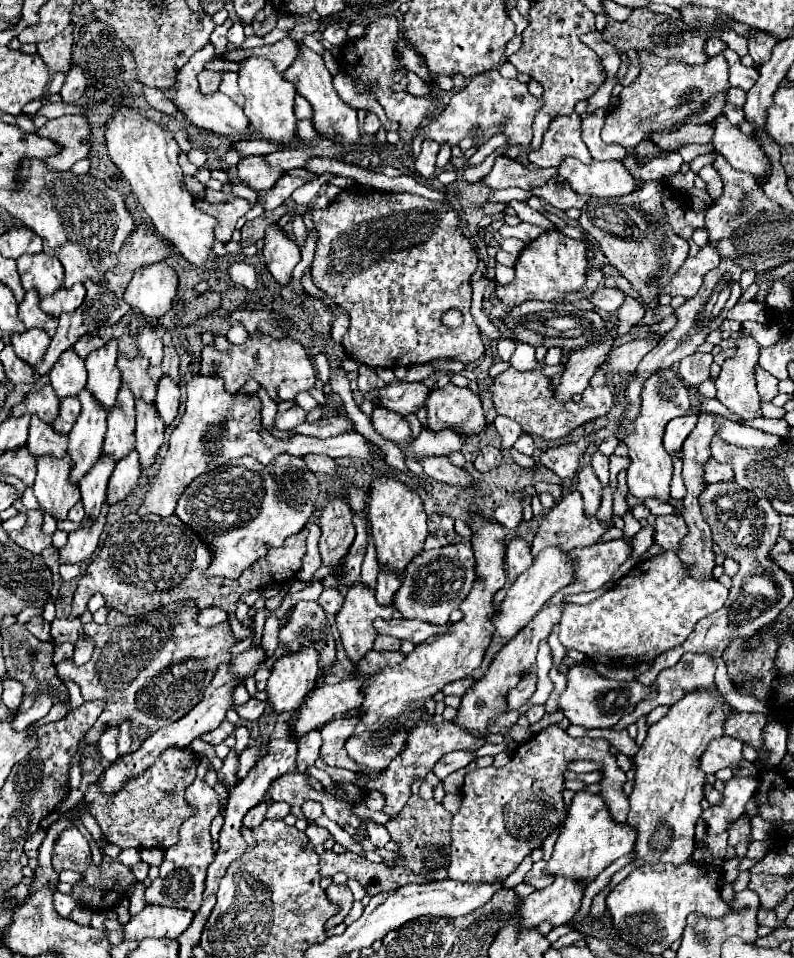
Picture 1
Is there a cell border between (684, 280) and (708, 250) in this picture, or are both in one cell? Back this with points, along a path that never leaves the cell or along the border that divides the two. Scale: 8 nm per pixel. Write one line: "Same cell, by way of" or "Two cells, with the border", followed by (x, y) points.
Same cell, by way of (695, 263)

